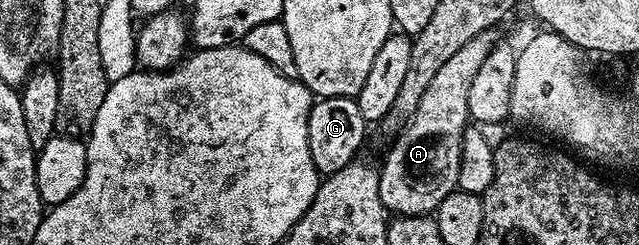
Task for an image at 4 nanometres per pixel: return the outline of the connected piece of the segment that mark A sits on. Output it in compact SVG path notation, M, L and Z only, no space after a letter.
M485 29L476 39L468 39L456 55L451 55L440 67L432 83L428 83L428 91L424 91L424 99L420 103L413 116L405 122L402 134L395 141L386 157L386 162L381 162L378 175L378 186L380 187L380 199L387 211L404 217L421 217L433 214L448 199L450 193L458 189L460 179L460 163L462 162L462 137L466 133L472 118L468 111L468 90L472 87L472 79L476 79L476 71L484 67L484 59L494 50L496 44L494 29Z

